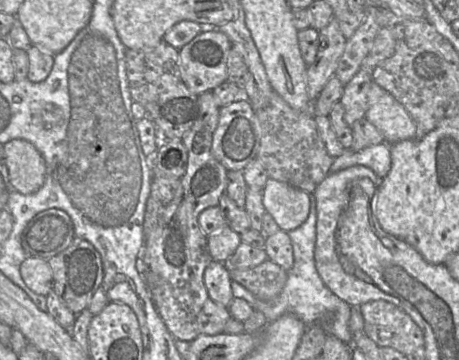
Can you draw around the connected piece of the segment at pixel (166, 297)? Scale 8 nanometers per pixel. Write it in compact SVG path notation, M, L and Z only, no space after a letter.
M206 91L199 95L199 114L191 129L181 138L188 151L185 174L180 178L180 186L174 199L164 205L156 192L151 192L146 203L143 222L144 243L140 249L136 269L144 281L155 308L175 339L191 342L201 334L215 335L223 333L226 323L232 318L226 307L214 302L208 295L204 284L204 271L214 261L207 249L207 235L202 231L198 217L207 208L218 206L226 189L227 170L212 153L213 134L219 120L219 107L213 92Z

